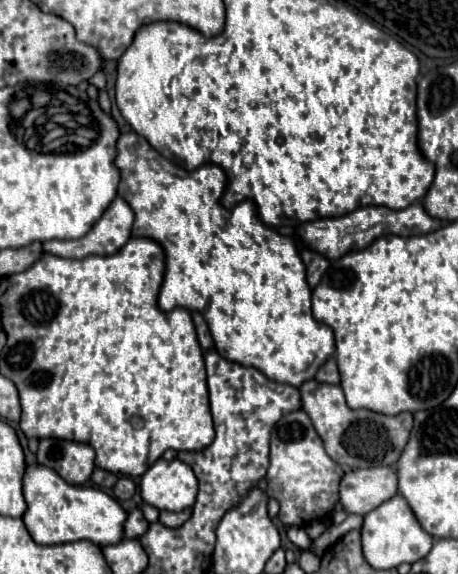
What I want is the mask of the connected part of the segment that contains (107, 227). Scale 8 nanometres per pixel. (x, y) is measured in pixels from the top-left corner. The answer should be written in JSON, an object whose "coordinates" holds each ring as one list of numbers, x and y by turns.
{"coordinates":[[115,197,85,237,71,241,43,241,43,251,71,259,81,259,87,255,113,255,121,249,121,245,125,245,125,241,129,241,131,225,131,207,121,197]]}

